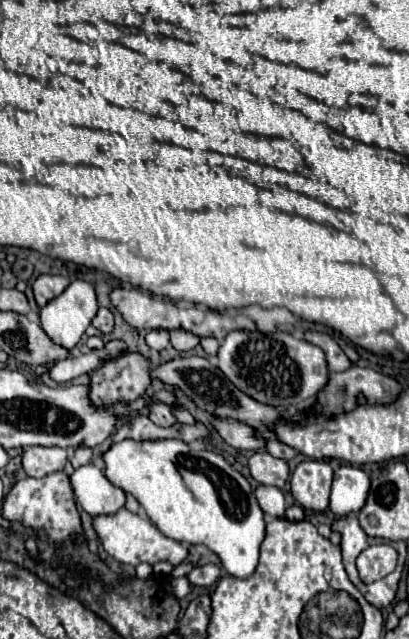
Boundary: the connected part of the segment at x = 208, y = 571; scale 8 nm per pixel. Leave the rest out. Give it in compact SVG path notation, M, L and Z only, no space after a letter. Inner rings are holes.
M216 564L194 566L194 570L186 578L192 586L212 586L220 578L220 570L216 568Z

